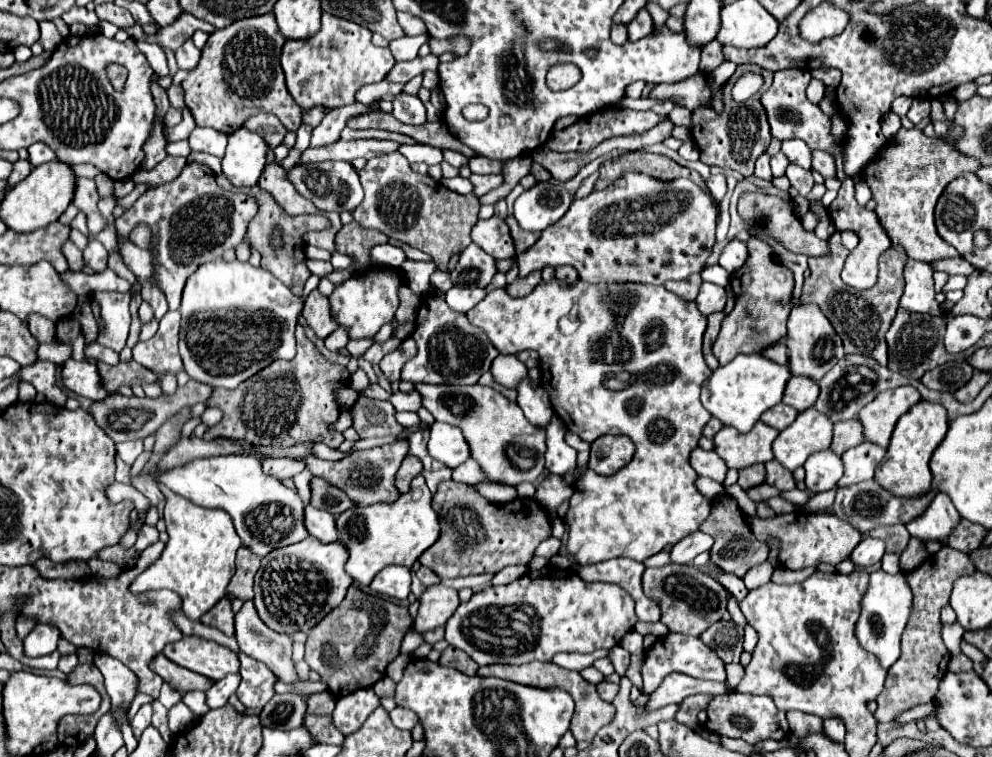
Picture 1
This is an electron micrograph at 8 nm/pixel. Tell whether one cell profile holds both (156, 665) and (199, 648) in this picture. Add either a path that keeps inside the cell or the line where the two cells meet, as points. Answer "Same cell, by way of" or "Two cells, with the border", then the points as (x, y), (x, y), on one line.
Two cells, with the border (163, 652), (176, 665), (194, 671), (194, 673), (199, 673), (203, 675), (203, 678), (208, 678), (213, 682)

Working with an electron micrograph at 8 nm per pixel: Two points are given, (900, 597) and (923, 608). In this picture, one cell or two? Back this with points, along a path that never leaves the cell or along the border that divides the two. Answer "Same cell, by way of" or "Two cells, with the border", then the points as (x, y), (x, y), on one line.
Two cells, with the border (887, 670), (900, 658), (901, 636), (906, 625), (909, 623), (911, 612), (913, 612), (913, 591), (905, 574)

